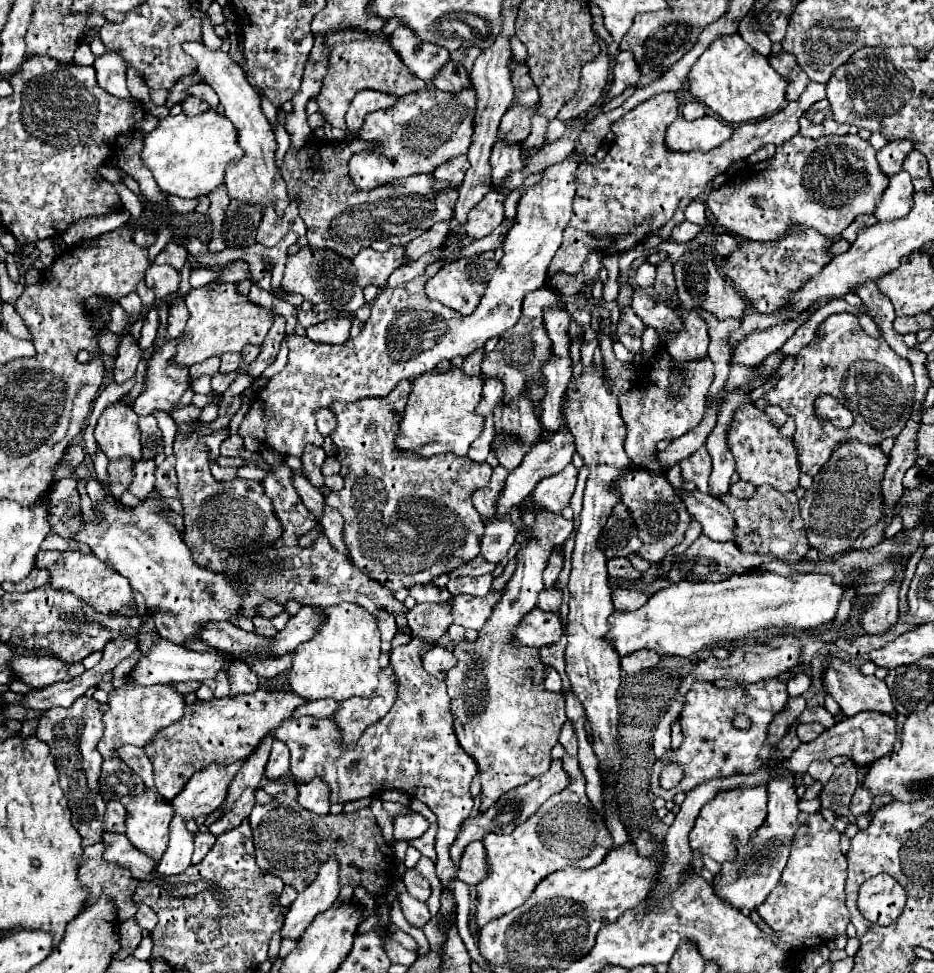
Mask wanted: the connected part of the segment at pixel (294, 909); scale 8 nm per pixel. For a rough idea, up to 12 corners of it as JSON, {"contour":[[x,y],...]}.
{"contour":[[336,857],[290,905],[282,937],[298,939],[340,893]]}

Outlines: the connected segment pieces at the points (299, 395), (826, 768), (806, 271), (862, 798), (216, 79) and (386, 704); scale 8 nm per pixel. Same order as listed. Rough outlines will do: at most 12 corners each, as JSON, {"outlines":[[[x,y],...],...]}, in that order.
{"outlines":[[[572,153],[520,199],[472,315],[382,289],[358,339],[290,335],[238,433],[320,447],[316,409],[386,397],[514,327],[572,215]],[[814,761],[808,773],[822,785],[832,777],[830,761]],[[792,225],[740,245],[722,273],[760,313],[832,261],[832,241]],[[858,787],[850,801],[850,813],[860,817],[870,811],[872,797]],[[184,51],[220,97],[244,157],[226,167],[228,195],[288,207],[260,95],[228,53]],[[378,673],[374,697],[350,697],[332,717],[344,747],[388,713],[396,701],[396,675]]]}

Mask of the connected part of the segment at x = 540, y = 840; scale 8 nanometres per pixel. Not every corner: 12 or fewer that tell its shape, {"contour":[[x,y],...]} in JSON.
{"contour":[[564,725],[568,789],[508,835],[488,833],[476,933],[548,873],[612,849]]}

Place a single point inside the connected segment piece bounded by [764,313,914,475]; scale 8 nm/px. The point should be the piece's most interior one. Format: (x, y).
(874, 384)

